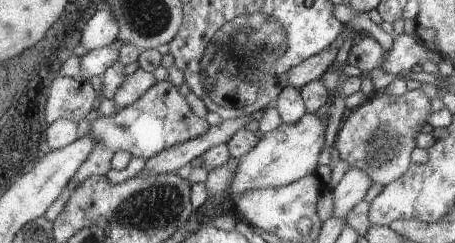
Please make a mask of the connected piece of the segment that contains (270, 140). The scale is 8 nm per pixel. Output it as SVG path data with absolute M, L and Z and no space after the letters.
M307 113L296 123L282 123L277 129L263 134L259 143L242 157L239 157L237 173L227 187L227 201L237 200L239 195L247 192L247 189L267 189L267 187L282 187L298 181L305 175L316 172L319 166L319 154L324 147L324 138L329 123L330 115L326 115L326 121L319 119L317 113Z

